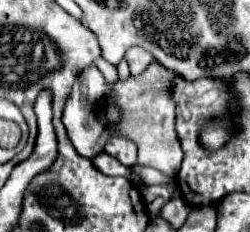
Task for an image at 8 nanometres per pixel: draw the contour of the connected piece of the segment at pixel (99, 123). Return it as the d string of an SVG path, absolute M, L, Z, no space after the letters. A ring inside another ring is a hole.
M151 64L141 76L129 76L127 80L117 78L115 82L107 82L97 66L85 68L79 74L63 112L63 124L75 150L81 156L93 160L105 150L107 138L113 132L119 132L123 134L123 138L135 142L139 150L139 166L157 168L163 174L175 176L183 160L183 150L175 134L175 102L171 98L173 74L175 72L167 70L165 66ZM95 106L99 106L99 110L103 110L105 114L95 114ZM109 106L117 106L121 110L119 122L111 122L107 118Z

